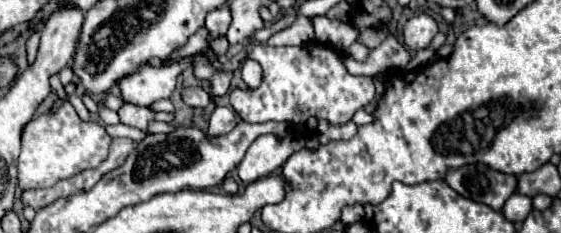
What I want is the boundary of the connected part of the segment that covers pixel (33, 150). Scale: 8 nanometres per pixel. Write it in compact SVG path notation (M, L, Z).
M65 103L55 115L41 115L25 126L19 155L19 187L39 189L53 187L57 181L77 175L79 171L97 167L109 155L111 137L99 123L79 119L71 103Z

